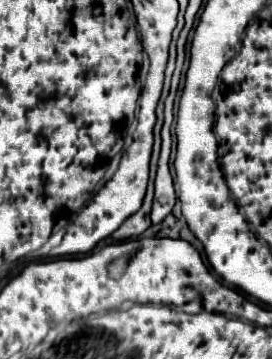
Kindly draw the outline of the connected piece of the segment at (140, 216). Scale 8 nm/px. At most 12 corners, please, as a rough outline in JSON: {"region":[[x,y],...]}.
{"region":[[154,179],[144,197],[144,205],[112,235],[116,241],[142,235],[150,223]]}

